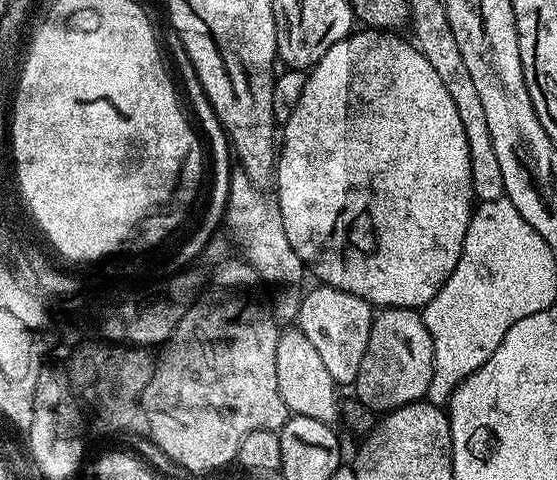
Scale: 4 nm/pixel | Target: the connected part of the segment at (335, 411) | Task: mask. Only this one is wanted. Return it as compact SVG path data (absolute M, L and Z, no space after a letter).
M286 328L279 333L276 344L276 380L280 387L280 397L290 409L291 415L312 416L312 420L320 420L331 424L340 418L339 387L332 380L323 358L308 341L308 336L297 328Z

